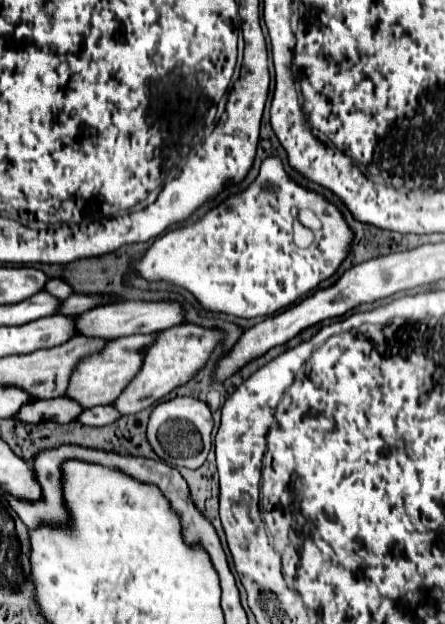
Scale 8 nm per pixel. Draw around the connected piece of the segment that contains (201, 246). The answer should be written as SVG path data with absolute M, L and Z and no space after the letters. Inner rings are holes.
M268 156L260 166L256 182L252 182L242 192L230 194L194 224L168 230L156 238L156 242L142 254L140 260L130 260L130 270L142 276L146 282L168 282L186 288L206 312L222 312L236 318L258 318L272 316L278 310L292 306L296 300L310 296L324 280L334 276L338 266L350 256L352 240L354 232L338 206L326 200L322 194L296 184L286 174L282 160L278 156ZM300 208L310 208L322 220L320 234L316 234L314 244L306 250L294 246L292 242L292 222Z

